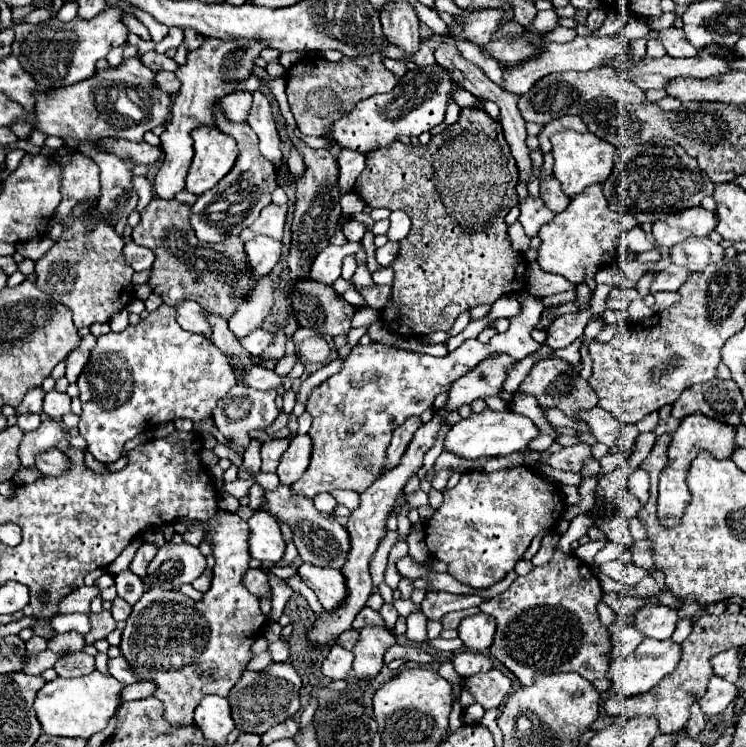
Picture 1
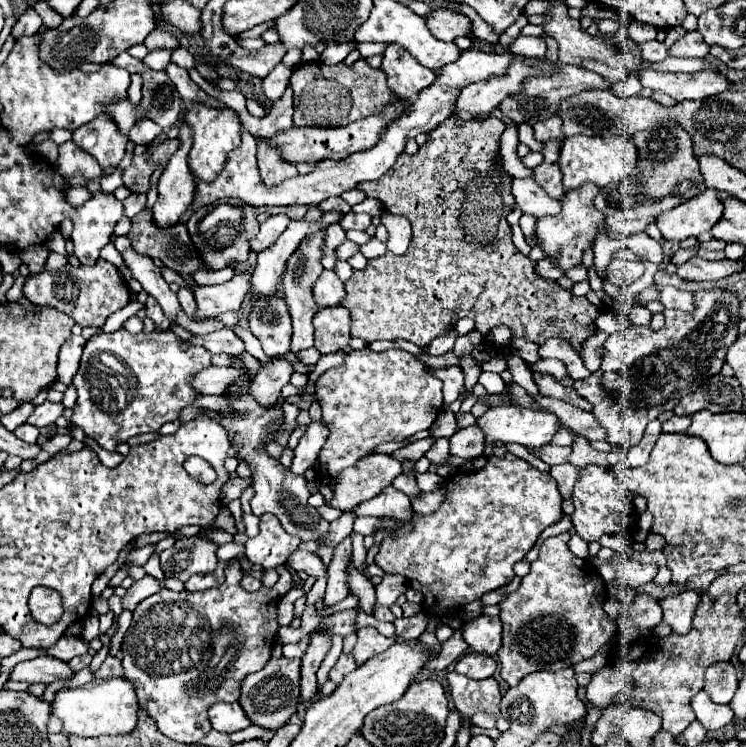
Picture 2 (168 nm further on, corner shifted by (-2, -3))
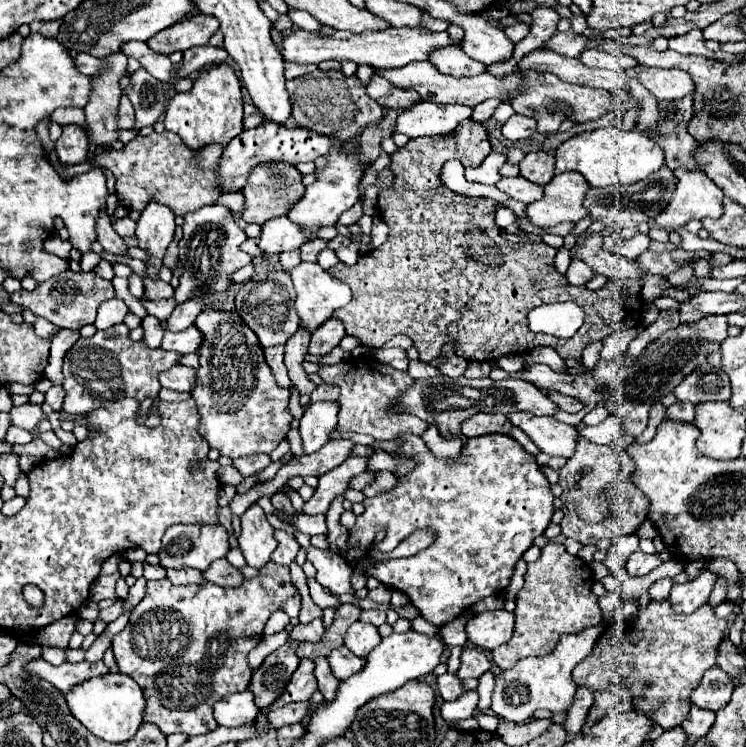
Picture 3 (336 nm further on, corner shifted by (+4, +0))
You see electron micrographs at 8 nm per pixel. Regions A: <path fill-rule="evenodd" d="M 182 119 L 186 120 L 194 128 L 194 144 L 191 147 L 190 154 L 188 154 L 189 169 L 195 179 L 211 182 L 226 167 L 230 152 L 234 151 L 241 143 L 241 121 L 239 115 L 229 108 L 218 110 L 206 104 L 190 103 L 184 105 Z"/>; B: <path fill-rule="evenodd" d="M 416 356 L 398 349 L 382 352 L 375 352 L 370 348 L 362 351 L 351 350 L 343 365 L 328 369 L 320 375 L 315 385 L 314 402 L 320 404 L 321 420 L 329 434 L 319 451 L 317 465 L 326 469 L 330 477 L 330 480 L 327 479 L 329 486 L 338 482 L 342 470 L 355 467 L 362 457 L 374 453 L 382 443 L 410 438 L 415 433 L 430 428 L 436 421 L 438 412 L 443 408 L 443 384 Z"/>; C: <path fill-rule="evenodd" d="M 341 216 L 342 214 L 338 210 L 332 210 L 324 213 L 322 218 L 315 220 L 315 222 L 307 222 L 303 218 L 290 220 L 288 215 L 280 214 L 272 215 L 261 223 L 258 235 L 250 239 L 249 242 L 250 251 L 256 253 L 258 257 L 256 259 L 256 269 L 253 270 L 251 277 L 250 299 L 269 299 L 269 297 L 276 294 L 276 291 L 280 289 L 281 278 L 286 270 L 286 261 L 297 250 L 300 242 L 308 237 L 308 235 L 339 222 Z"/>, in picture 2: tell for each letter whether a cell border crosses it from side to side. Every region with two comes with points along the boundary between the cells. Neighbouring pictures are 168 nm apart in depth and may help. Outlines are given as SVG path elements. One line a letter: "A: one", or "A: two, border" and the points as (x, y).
A: one
B: one
C: two, border (291, 220), (276, 240), (257, 254)

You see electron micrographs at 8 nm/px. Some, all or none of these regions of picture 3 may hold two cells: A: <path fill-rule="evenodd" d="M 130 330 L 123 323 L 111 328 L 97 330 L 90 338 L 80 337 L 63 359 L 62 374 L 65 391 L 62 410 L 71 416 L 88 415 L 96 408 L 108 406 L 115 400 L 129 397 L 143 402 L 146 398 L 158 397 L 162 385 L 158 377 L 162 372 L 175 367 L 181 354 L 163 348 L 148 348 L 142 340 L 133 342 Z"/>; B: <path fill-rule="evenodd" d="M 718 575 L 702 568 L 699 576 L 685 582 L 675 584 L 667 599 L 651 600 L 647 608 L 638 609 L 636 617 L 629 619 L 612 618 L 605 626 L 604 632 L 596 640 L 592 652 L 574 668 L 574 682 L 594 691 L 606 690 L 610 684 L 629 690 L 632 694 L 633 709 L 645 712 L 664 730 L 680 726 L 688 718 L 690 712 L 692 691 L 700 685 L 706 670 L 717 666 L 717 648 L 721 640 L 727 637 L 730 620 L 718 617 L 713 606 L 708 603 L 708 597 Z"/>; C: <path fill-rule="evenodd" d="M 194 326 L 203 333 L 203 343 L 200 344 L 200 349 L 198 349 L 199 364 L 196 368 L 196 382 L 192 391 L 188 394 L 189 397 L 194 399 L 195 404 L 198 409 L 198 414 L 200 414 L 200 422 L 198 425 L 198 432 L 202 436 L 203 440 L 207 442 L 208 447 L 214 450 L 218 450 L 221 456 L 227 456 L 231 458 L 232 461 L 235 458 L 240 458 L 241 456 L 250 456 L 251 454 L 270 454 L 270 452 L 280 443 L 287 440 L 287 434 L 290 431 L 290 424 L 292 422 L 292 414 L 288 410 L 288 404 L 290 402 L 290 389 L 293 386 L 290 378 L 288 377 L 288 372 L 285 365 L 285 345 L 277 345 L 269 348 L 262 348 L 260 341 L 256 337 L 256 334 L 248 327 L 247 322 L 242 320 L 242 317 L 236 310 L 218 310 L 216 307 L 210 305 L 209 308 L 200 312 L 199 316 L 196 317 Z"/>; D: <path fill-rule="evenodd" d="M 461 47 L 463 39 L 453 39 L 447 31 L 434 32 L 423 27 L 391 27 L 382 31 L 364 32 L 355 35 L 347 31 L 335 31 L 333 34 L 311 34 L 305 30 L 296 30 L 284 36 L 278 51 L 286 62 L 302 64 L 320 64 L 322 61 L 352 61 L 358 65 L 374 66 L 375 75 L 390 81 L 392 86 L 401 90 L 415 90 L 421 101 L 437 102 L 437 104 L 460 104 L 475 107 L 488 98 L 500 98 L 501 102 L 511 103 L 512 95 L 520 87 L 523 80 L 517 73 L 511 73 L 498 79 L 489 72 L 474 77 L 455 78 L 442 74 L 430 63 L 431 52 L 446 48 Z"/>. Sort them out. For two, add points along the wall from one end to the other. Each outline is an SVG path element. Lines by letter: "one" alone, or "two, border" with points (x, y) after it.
A: one
B: two, border (667, 598), (672, 609), (680, 614), (690, 613), (703, 603), (707, 603)
C: two, border (265, 349), (264, 358), (276, 382), (281, 387), (290, 388)
D: two, border (428, 61), (414, 60), (399, 67), (376, 68)

